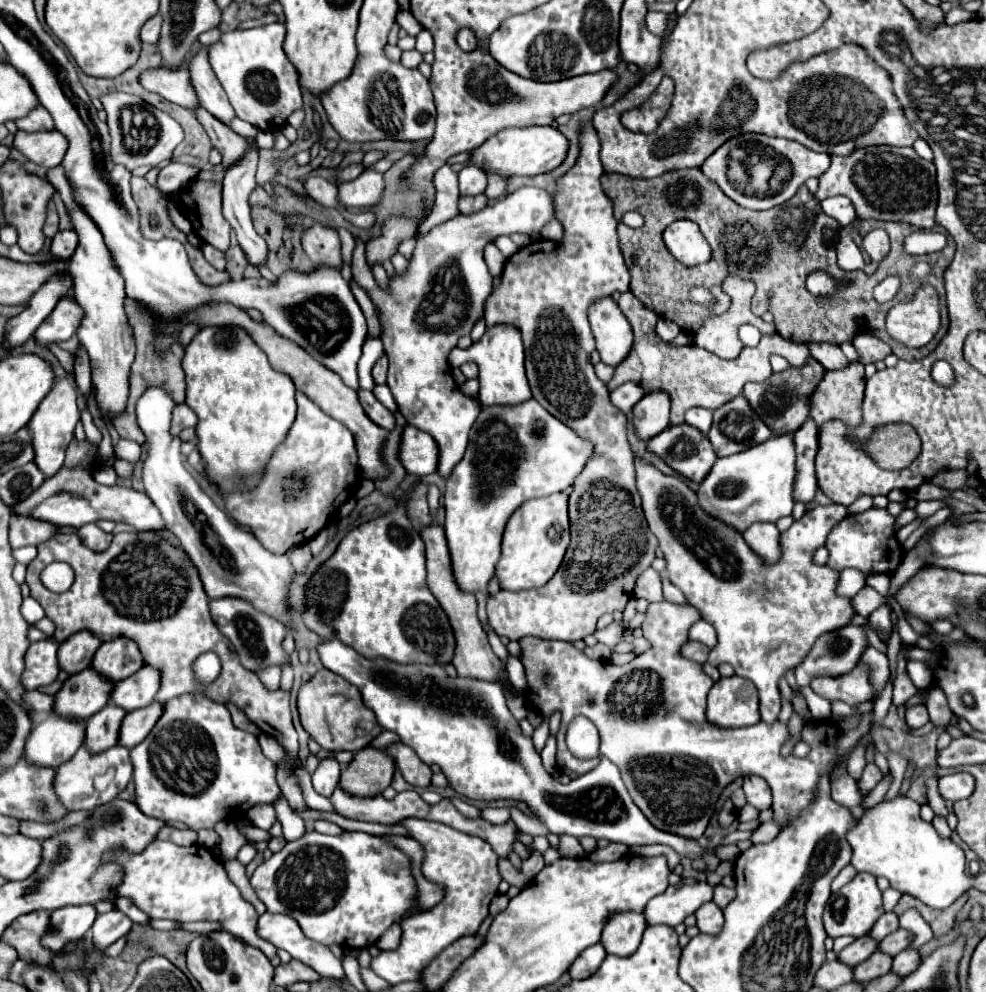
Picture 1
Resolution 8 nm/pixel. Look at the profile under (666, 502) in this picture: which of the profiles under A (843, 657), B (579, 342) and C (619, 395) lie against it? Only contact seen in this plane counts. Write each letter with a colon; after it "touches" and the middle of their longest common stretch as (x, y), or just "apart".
A: touches (816, 639)
B: touches (642, 507)
C: apart

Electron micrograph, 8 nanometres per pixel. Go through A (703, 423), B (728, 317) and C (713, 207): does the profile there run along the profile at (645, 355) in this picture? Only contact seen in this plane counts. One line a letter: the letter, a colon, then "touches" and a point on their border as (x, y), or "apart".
A: touches (694, 407)
B: touches (717, 355)
C: touches (643, 303)

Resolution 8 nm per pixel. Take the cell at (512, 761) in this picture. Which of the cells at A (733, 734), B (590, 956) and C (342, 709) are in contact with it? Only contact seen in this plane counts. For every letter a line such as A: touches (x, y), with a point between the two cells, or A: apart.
A: touches (633, 800)
B: apart
C: touches (359, 693)

